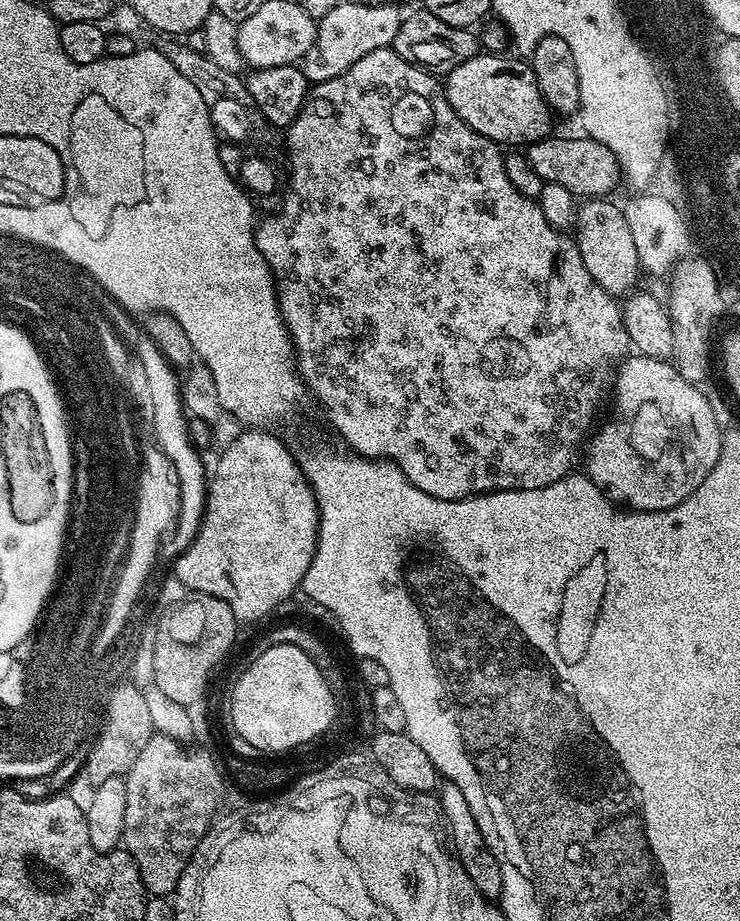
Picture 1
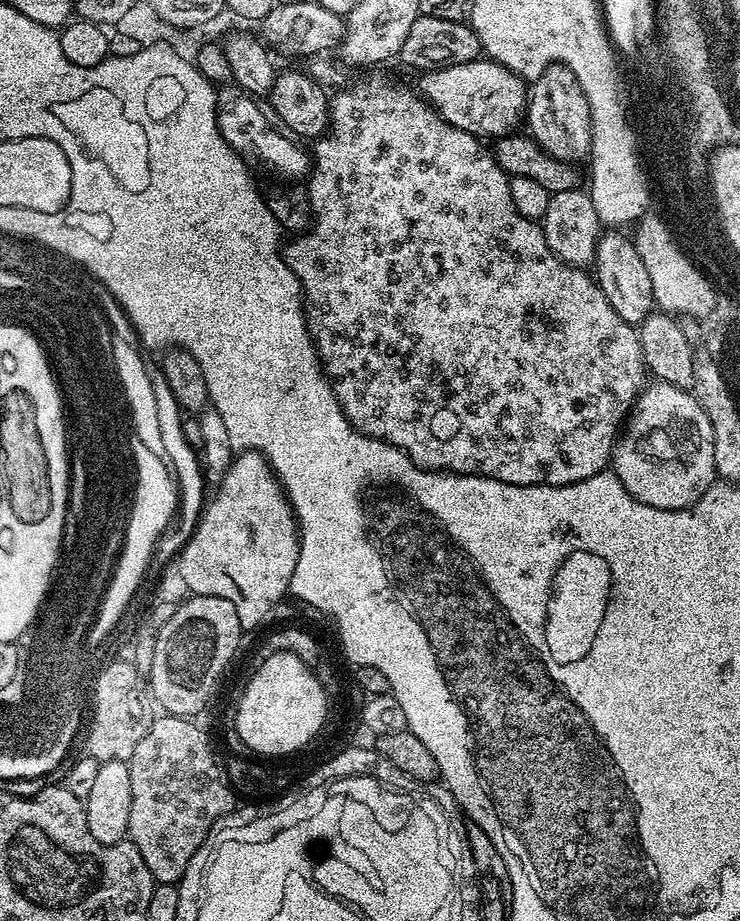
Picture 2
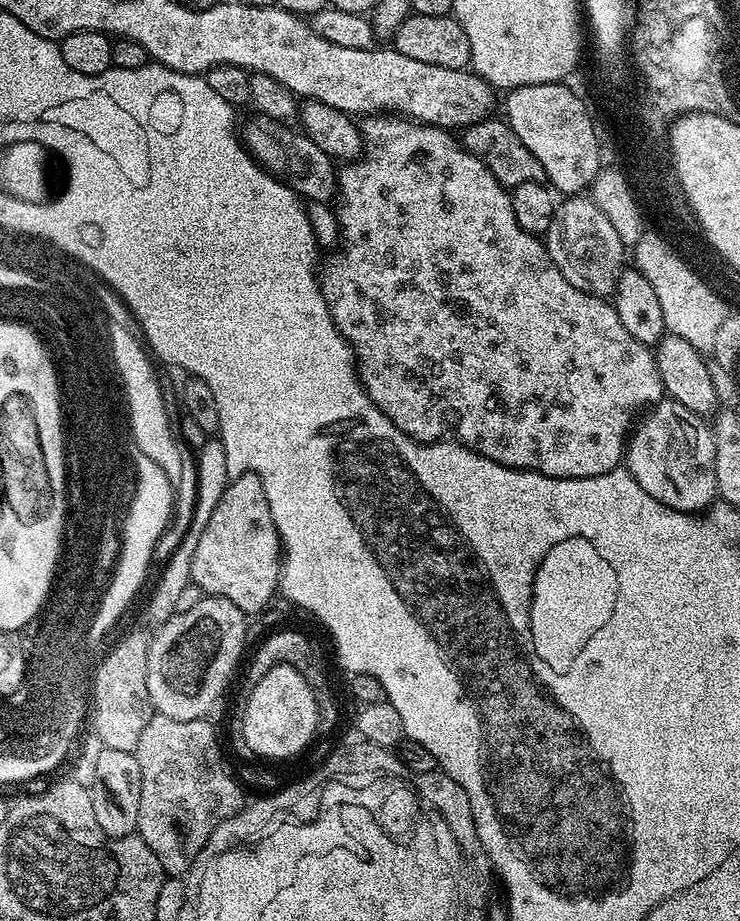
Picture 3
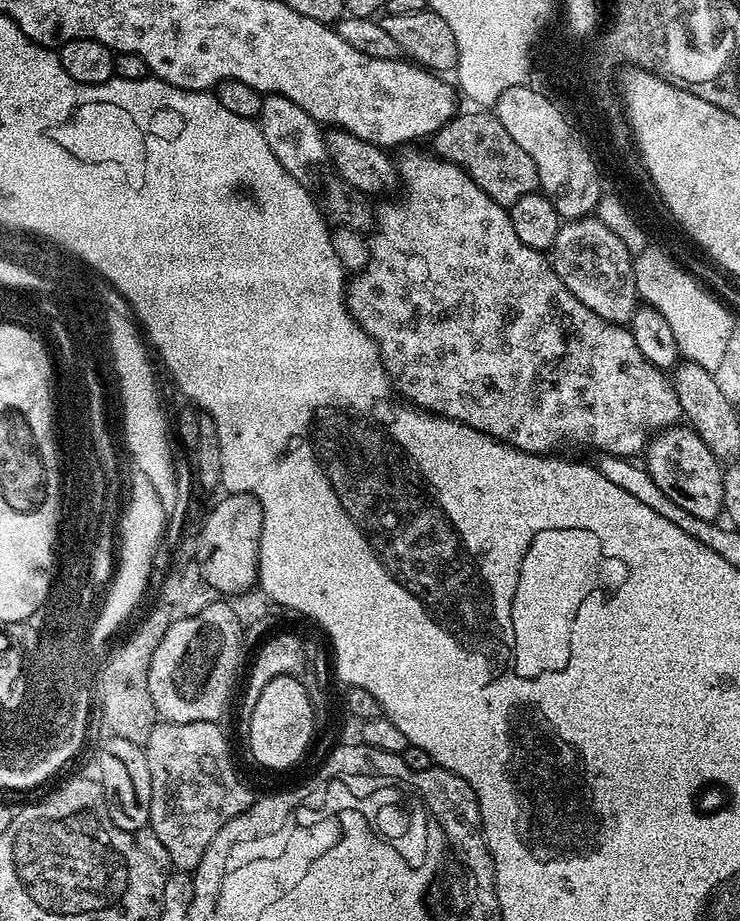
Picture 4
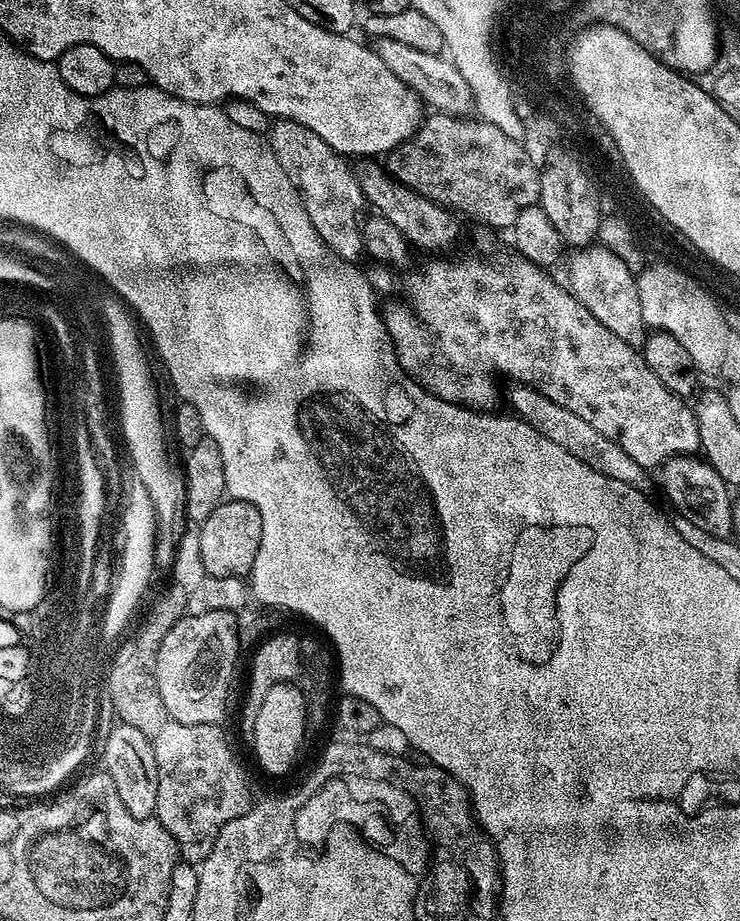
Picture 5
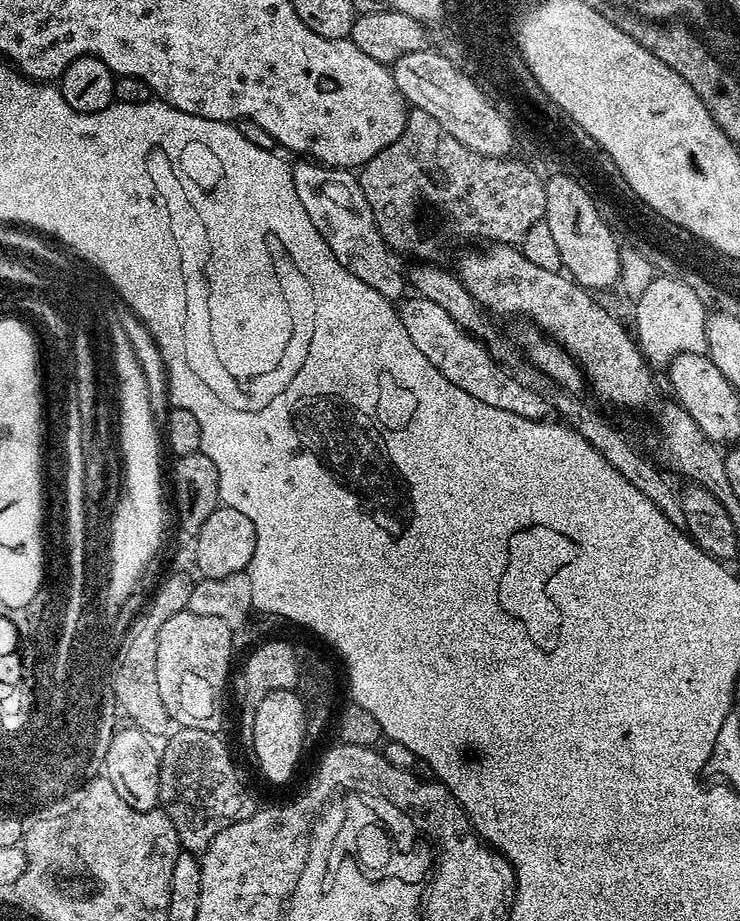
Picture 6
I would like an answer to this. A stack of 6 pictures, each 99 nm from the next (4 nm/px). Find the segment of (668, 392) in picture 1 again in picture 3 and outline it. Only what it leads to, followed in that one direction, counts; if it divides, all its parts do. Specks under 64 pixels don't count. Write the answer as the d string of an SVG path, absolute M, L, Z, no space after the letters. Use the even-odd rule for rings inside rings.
M665 398L651 409L652 412L631 433L626 444L626 467L635 478L638 486L658 502L670 506L679 512L700 514L717 499L716 467L714 466L714 438L709 421L703 416L694 414L682 406L682 402Z

